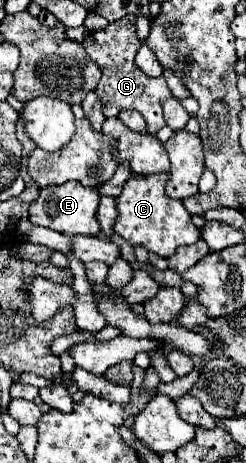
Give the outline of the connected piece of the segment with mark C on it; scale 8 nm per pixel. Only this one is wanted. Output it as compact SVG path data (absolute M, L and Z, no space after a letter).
M167 173L157 175L131 175L123 187L123 193L115 199L117 203L117 219L113 231L121 235L133 247L145 247L149 253L157 253L159 257L169 259L179 245L193 245L201 231L193 225L191 215L183 207L181 201L175 201L165 195Z

